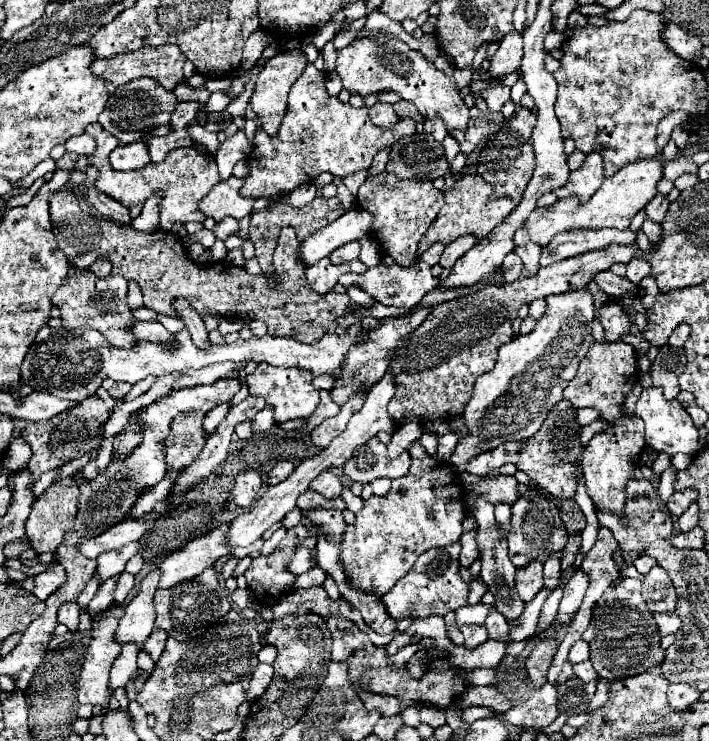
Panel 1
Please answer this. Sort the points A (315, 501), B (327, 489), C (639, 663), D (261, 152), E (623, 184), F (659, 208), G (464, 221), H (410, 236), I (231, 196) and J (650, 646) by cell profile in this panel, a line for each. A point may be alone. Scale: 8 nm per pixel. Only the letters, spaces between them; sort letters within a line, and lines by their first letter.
A
B
C J
D
E
F
G
H
I

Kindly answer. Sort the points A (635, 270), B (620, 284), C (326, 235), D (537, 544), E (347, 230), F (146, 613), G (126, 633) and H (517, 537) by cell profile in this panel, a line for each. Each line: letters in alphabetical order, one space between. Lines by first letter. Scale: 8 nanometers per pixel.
A
B
C E
D H
F G

